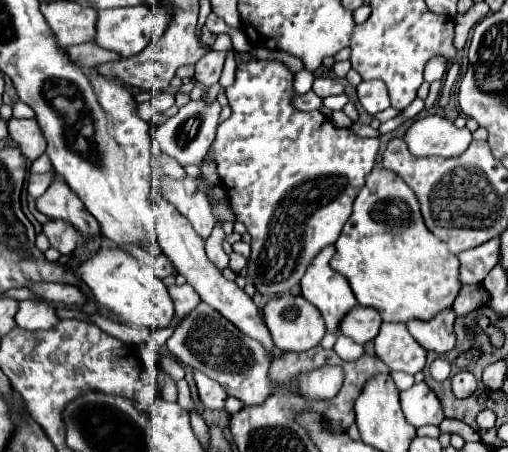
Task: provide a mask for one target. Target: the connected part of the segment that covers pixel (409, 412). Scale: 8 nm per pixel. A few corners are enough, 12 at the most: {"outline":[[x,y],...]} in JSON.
{"outline":[[425,382],[401,392],[407,422],[439,426],[445,418]]}

